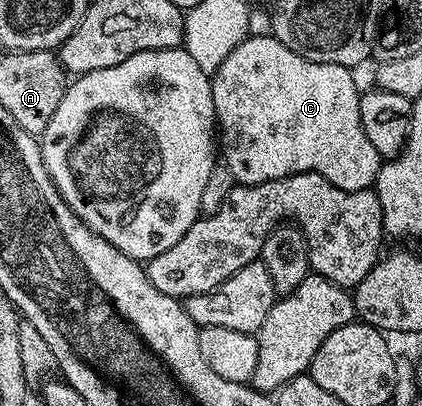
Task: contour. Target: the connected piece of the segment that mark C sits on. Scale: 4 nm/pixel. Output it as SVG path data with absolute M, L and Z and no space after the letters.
M247 35L243 41L228 54L212 74L210 86L212 87L212 103L214 104L214 120L216 133L220 138L220 157L226 169L233 175L235 182L240 185L259 185L276 179L291 177L297 173L315 173L328 183L340 187L344 191L360 191L371 188L377 182L378 172L382 170L384 158L372 147L368 135L364 135L364 123L360 123L360 88L354 82L354 77L349 68L336 63L316 63L312 59L304 59L292 51L292 47L284 47L273 35L266 37L254 37Z

